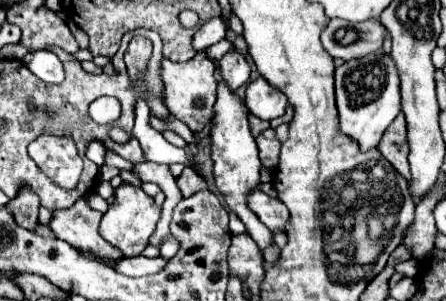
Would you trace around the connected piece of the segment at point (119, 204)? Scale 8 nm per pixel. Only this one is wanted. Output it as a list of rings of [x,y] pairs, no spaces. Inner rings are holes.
[[[122,184],[120,188],[116,188],[114,202],[110,204],[108,212],[102,218],[100,234],[112,246],[116,246],[124,254],[124,258],[132,258],[140,256],[142,250],[148,246],[148,240],[154,234],[158,220],[160,220],[160,208],[154,204],[154,198],[148,196],[142,188],[136,188],[132,184]]]

